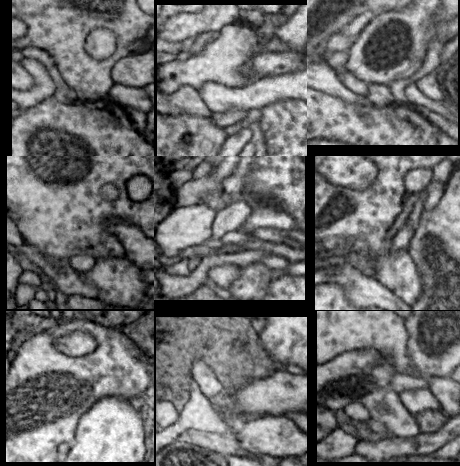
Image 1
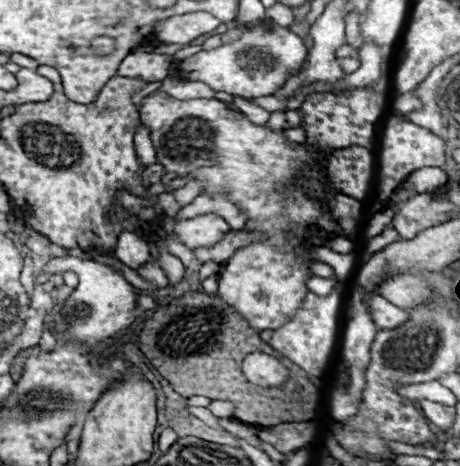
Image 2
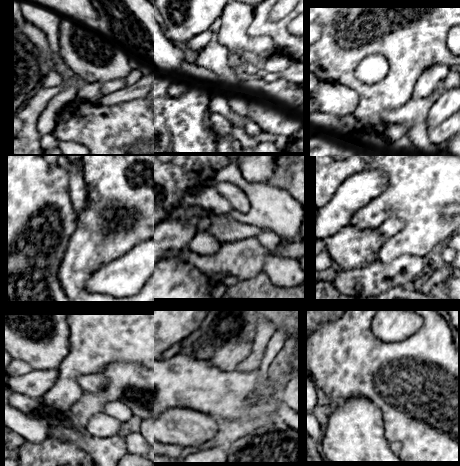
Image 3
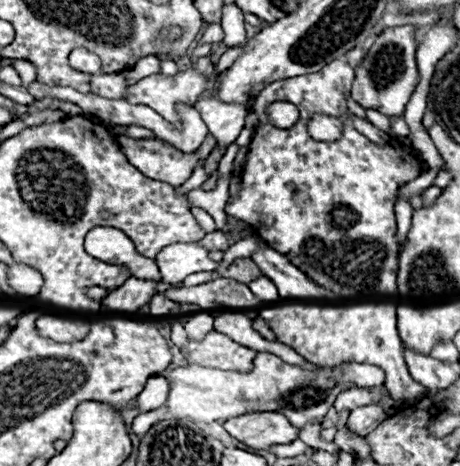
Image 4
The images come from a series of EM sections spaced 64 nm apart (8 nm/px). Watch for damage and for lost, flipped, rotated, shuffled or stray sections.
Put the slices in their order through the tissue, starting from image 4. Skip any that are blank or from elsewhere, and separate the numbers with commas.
4, 3, 1, 2

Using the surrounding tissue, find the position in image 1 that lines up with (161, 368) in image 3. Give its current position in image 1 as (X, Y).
(294, 382)

